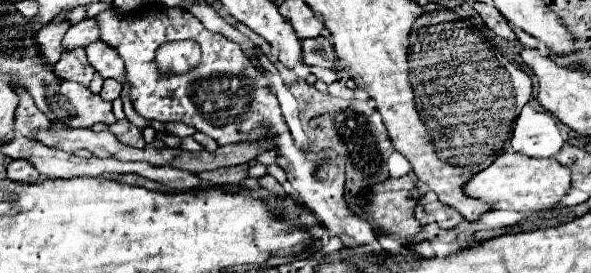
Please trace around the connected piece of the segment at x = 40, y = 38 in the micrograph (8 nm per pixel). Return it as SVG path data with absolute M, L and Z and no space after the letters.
M51 22L51 26L43 26L37 32L35 44L39 46L39 56L43 56L43 62L47 62L51 68L61 58L61 52L63 52L61 40L63 40L63 34L67 32L67 28L69 28L69 22L59 22L59 24Z

